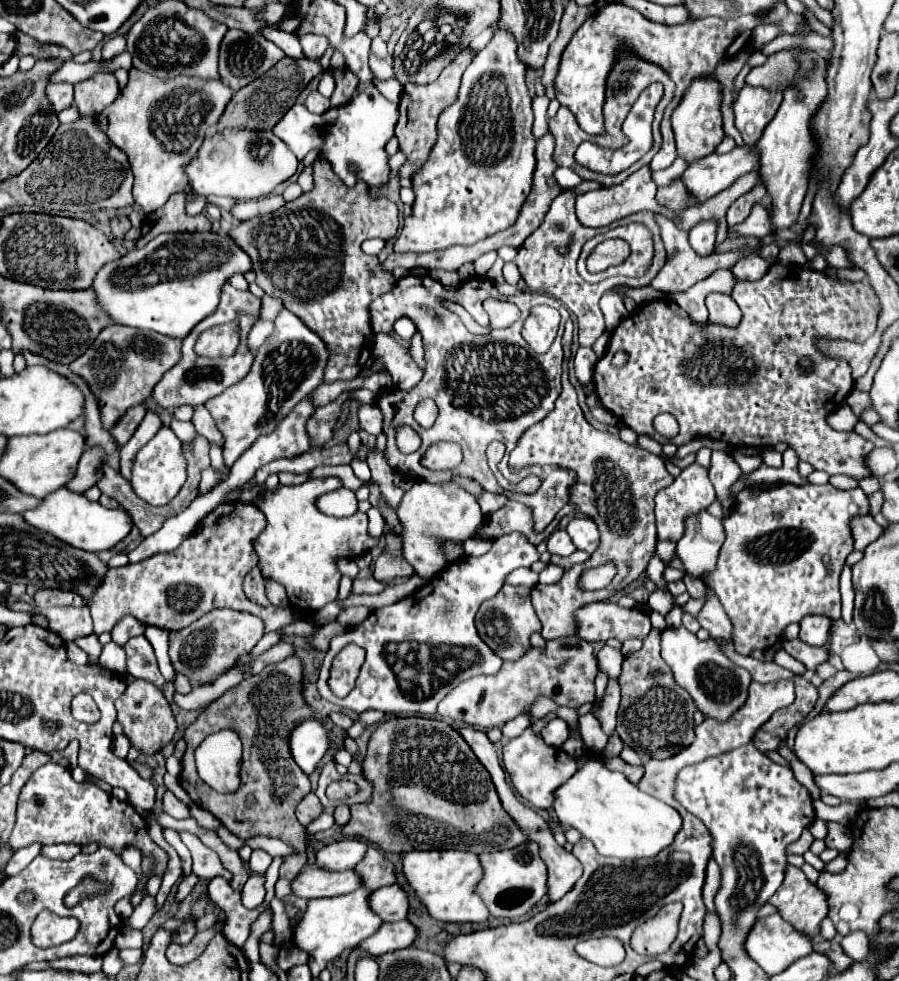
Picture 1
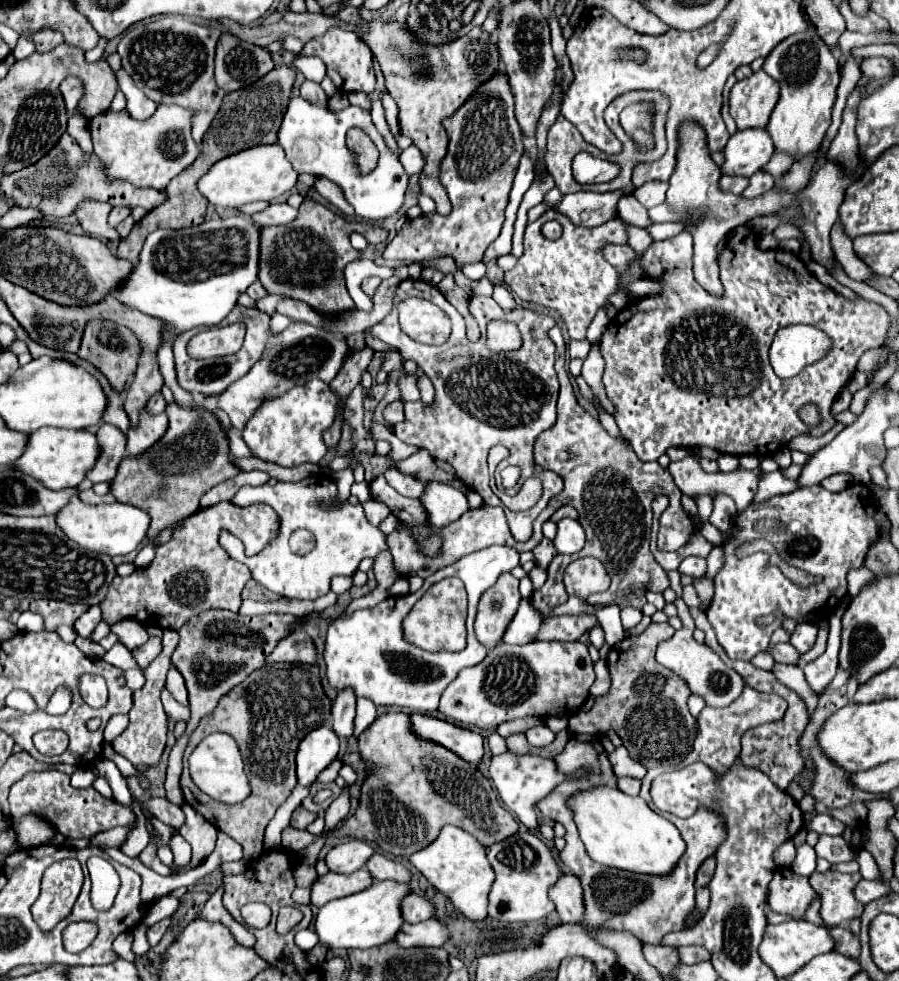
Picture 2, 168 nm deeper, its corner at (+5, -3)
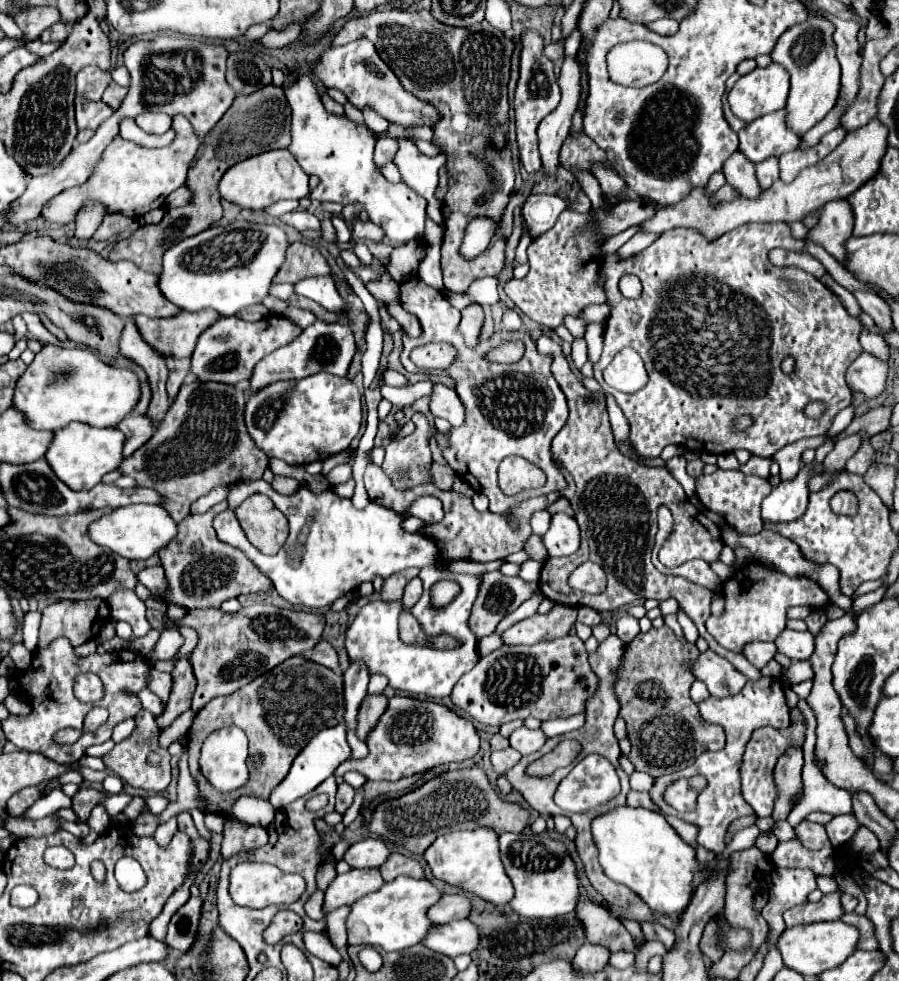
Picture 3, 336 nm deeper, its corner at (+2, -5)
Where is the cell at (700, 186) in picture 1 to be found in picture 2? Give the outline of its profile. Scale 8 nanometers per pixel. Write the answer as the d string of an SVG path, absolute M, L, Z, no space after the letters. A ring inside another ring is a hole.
M765 128L737 130L725 146L725 162L721 174L751 178L773 156L773 142Z

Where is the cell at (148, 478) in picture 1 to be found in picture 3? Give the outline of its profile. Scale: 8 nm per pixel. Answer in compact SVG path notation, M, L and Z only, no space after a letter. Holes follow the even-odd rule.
M132 318L124 320L124 330L118 338L120 344L120 352L126 358L132 358L136 364L140 364L148 378L150 378L150 386L152 386L152 402L148 408L148 414L152 414L152 418L156 418L156 422L160 422L164 418L164 414L170 408L168 402L168 394L166 394L166 378L168 378L168 368L166 368L166 360L164 354L160 354L158 350L154 350L138 332L138 326L134 324Z

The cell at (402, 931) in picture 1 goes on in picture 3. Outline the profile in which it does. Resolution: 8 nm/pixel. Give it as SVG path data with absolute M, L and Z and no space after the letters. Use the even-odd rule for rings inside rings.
M460 920L436 926L436 930L432 930L432 934L428 934L422 944L426 944L430 950L454 958L458 954L472 954L478 948L478 942L480 932L476 924L470 920Z

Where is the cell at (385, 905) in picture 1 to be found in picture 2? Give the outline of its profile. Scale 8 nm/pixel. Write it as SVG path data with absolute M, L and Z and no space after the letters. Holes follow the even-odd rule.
M409 892L407 896L403 896L401 900L401 916L405 922L421 922L431 918L435 912L435 908L421 896Z

